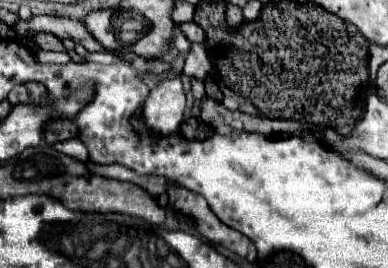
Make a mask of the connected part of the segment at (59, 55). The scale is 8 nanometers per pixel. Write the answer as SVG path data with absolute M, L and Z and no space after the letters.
M39 52L39 62L53 62L53 64L67 64L69 63L69 54L67 52Z

